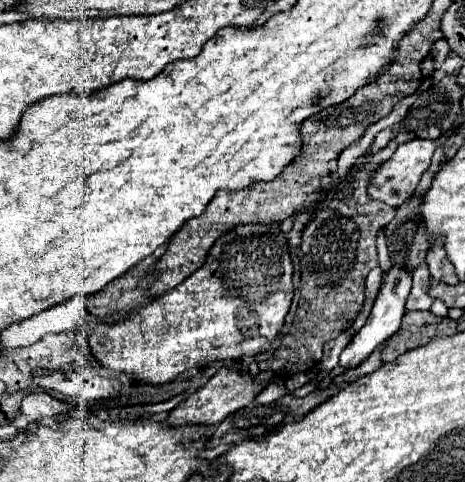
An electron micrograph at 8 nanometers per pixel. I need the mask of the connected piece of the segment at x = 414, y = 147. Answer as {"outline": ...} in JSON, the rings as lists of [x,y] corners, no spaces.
{"outline":[[[408,140],[404,144],[400,144],[396,148],[396,152],[392,154],[390,160],[386,160],[378,172],[374,174],[372,182],[368,184],[368,194],[392,208],[398,208],[402,202],[406,202],[408,198],[412,198],[412,194],[418,188],[418,182],[422,178],[422,174],[428,170],[430,162],[432,162],[432,154],[436,150],[436,142],[434,140]]]}

